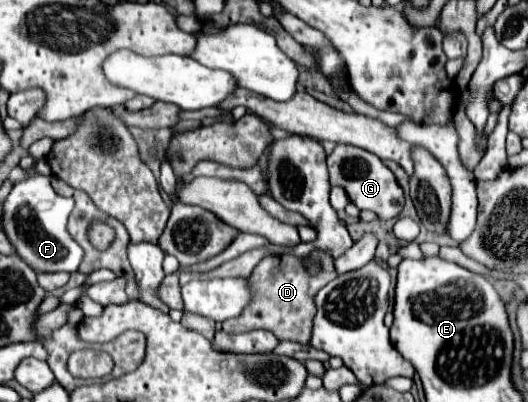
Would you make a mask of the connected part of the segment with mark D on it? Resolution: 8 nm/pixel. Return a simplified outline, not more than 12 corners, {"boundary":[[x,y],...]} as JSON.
{"boundary":[[269,255],[253,269],[257,291],[223,331],[273,331],[307,343],[313,297],[337,277],[333,259],[313,277],[295,255]]}

